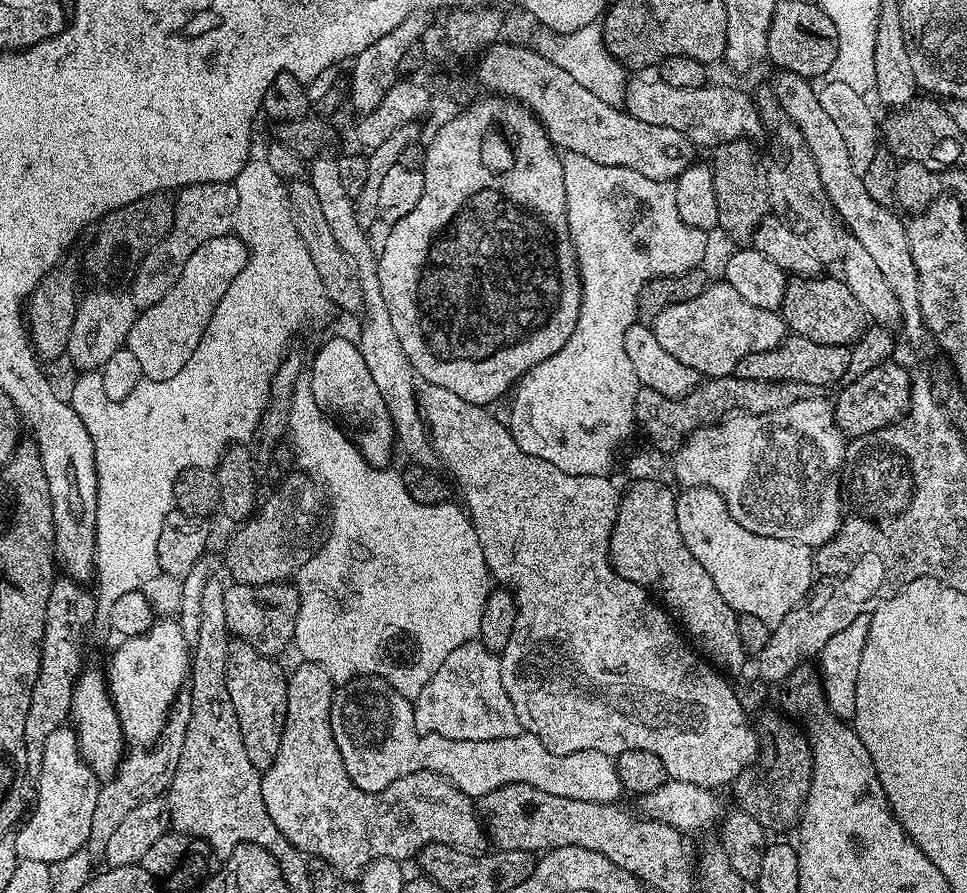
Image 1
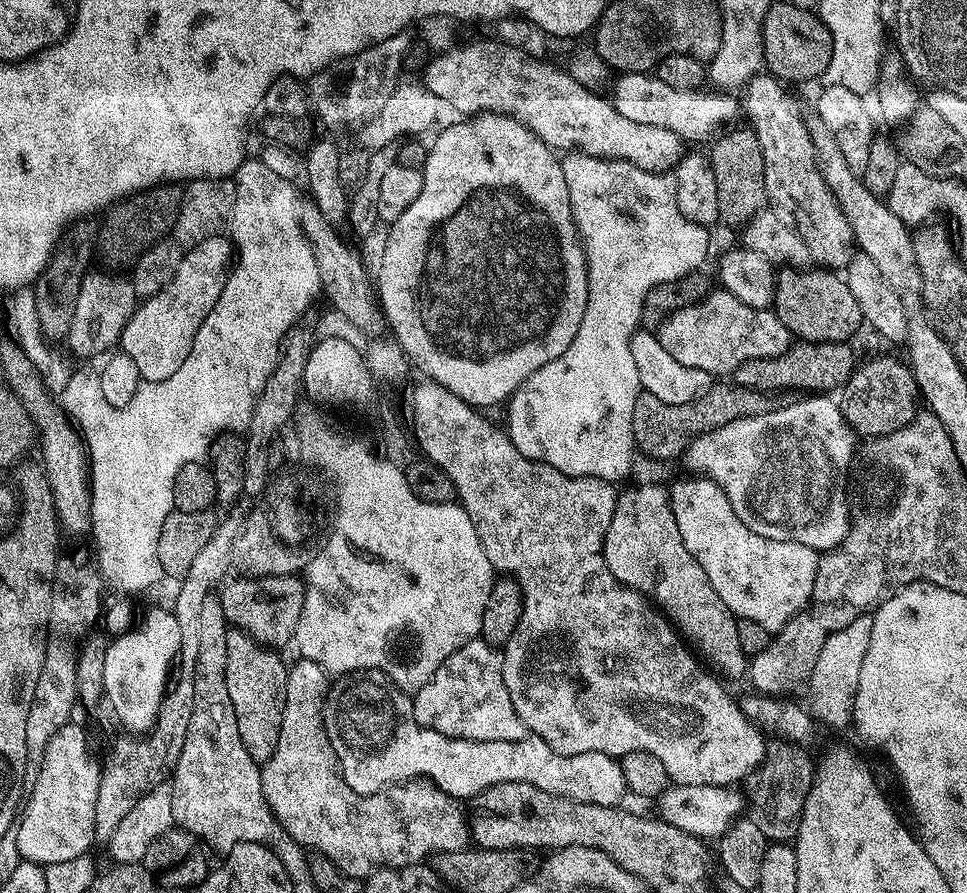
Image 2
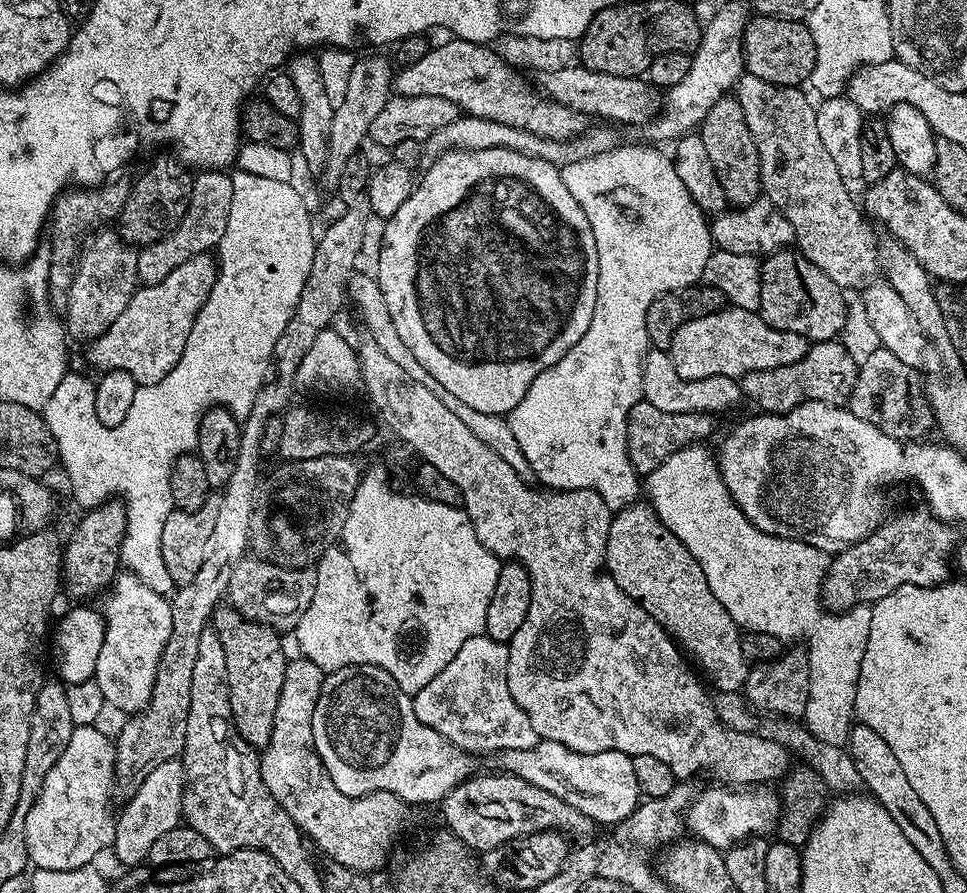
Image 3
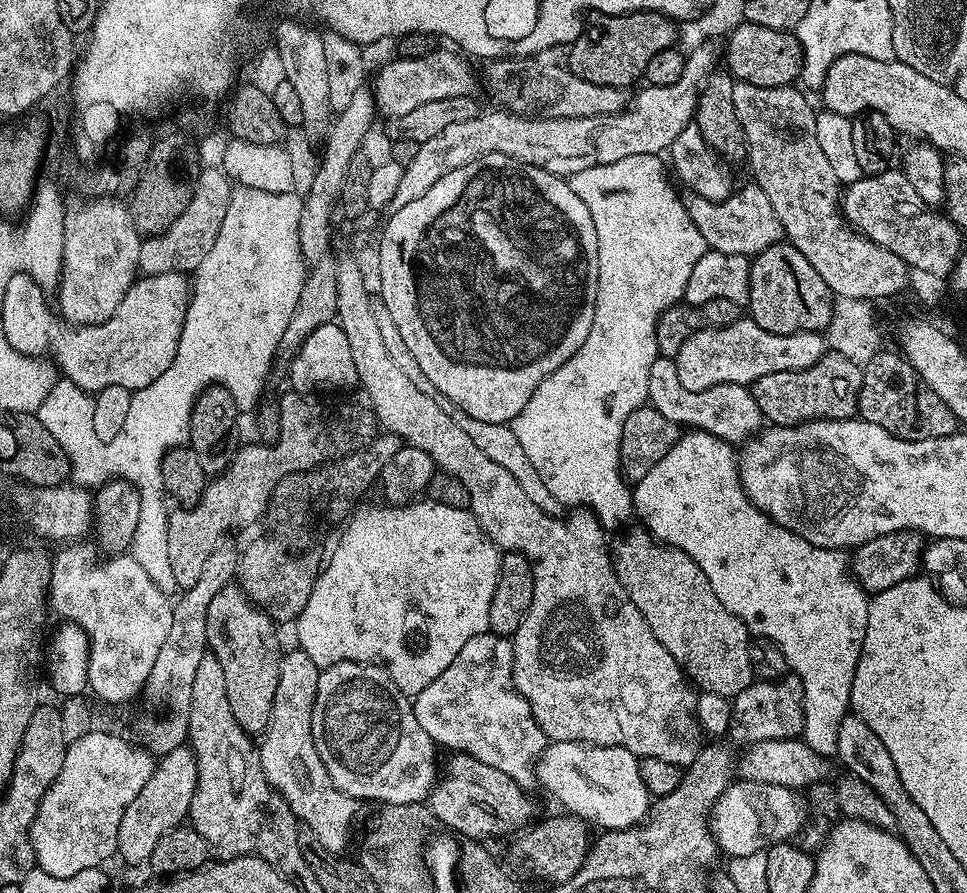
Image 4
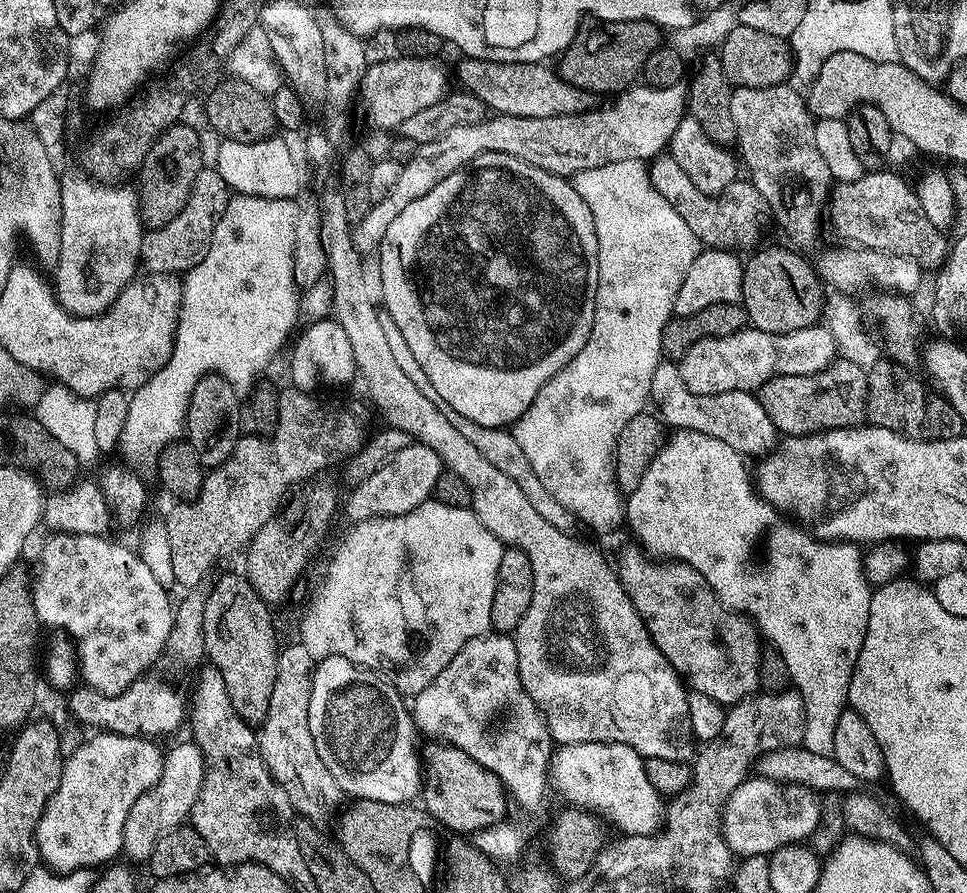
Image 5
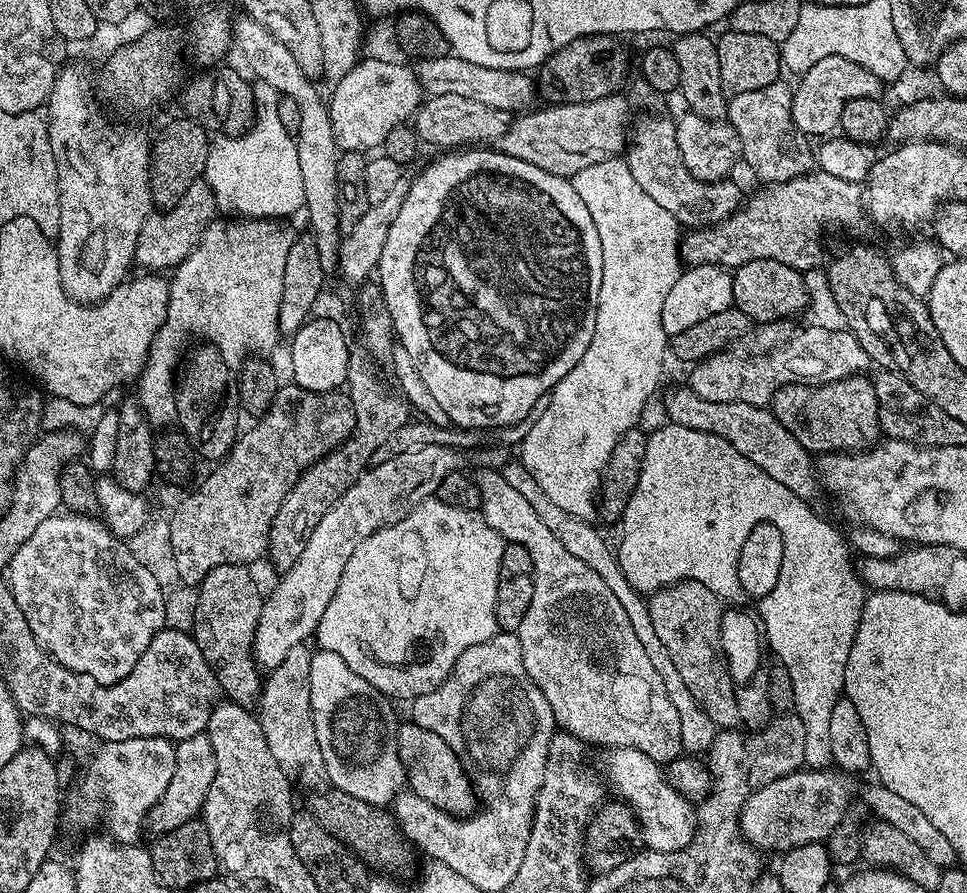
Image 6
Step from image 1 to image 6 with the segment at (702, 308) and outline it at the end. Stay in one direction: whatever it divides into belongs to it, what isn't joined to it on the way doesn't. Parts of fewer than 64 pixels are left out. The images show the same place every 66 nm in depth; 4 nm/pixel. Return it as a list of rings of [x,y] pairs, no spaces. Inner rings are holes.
[[[840,328],[797,331],[785,344],[773,348],[770,354],[753,355],[753,360],[728,356],[732,354],[708,356],[691,369],[691,390],[707,402],[744,402],[750,406],[765,407],[771,405],[772,395],[785,384],[816,382],[821,378],[825,381],[841,380],[863,373],[864,367],[870,364],[866,350],[862,350],[853,332]]]

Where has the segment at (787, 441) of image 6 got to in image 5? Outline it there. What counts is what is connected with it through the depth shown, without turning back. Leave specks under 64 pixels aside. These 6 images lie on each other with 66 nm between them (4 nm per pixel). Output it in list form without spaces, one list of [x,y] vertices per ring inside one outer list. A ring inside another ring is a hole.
[[[662,360],[652,378],[650,397],[655,404],[661,421],[671,429],[680,431],[696,430],[710,438],[721,439],[728,446],[738,450],[746,458],[752,456],[767,457],[777,447],[778,433],[763,409],[757,395],[746,391],[727,391],[718,395],[694,395],[682,382],[679,365]],[[670,425],[670,426],[669,426]],[[776,444],[776,446],[775,446]]]

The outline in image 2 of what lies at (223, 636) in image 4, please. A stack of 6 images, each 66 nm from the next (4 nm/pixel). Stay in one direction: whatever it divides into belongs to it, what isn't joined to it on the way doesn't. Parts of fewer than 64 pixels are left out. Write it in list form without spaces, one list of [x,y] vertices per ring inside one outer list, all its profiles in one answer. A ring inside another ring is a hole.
[[[229,627],[226,634],[226,690],[230,690],[230,702],[234,702],[234,718],[238,722],[238,738],[242,738],[242,746],[246,746],[246,754],[254,758],[254,762],[263,766],[274,754],[274,746],[278,746],[278,734],[282,734],[282,710],[286,702],[286,678],[289,665],[284,664],[277,649],[260,644],[241,628]]]

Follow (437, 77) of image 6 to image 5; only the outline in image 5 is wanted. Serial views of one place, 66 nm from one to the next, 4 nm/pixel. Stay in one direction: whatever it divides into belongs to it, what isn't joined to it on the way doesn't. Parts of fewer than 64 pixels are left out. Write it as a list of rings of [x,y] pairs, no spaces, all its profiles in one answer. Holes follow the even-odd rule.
[[[473,56],[461,61],[459,87],[481,100],[485,109],[501,116],[554,118],[575,112],[587,112],[593,107],[593,93],[570,86],[553,69],[551,72],[547,63],[511,64],[479,60]]]

